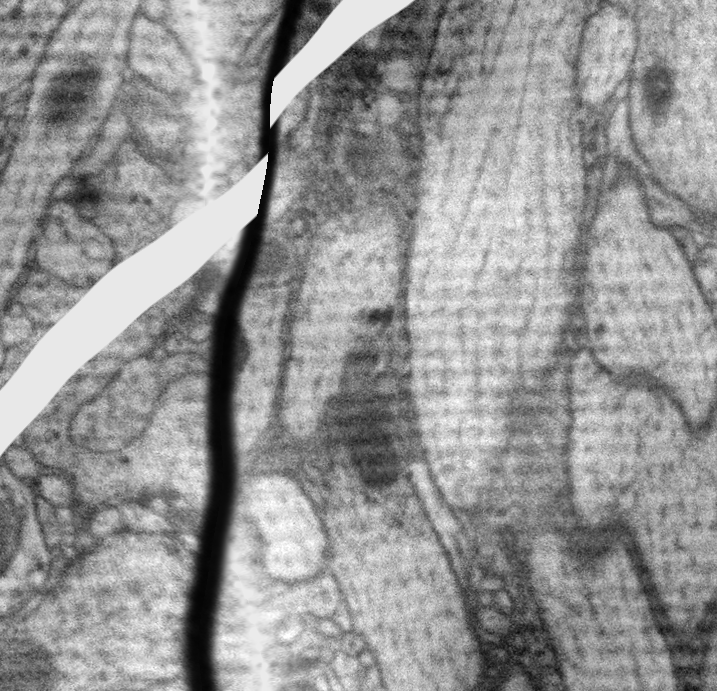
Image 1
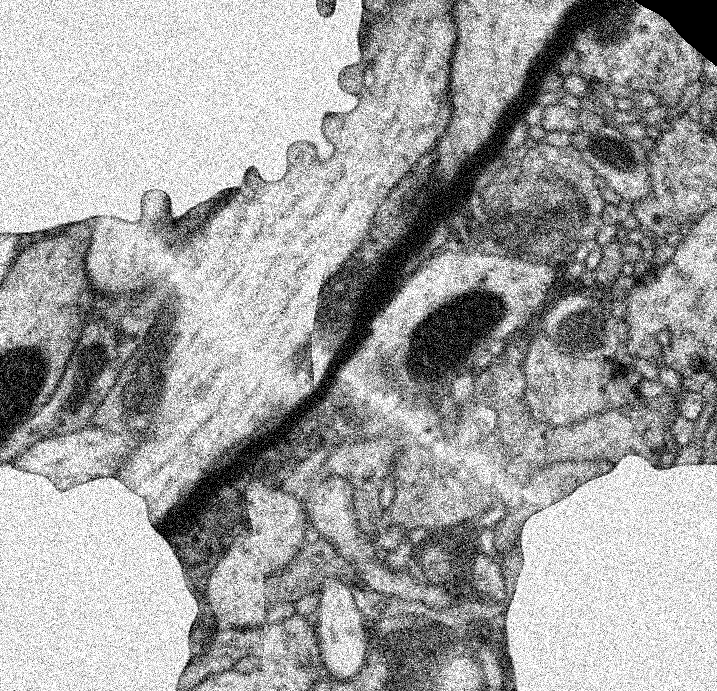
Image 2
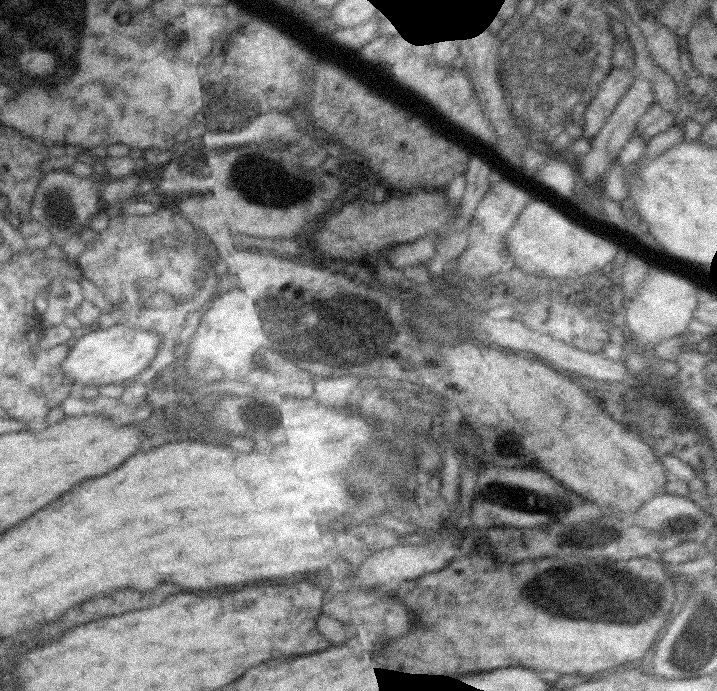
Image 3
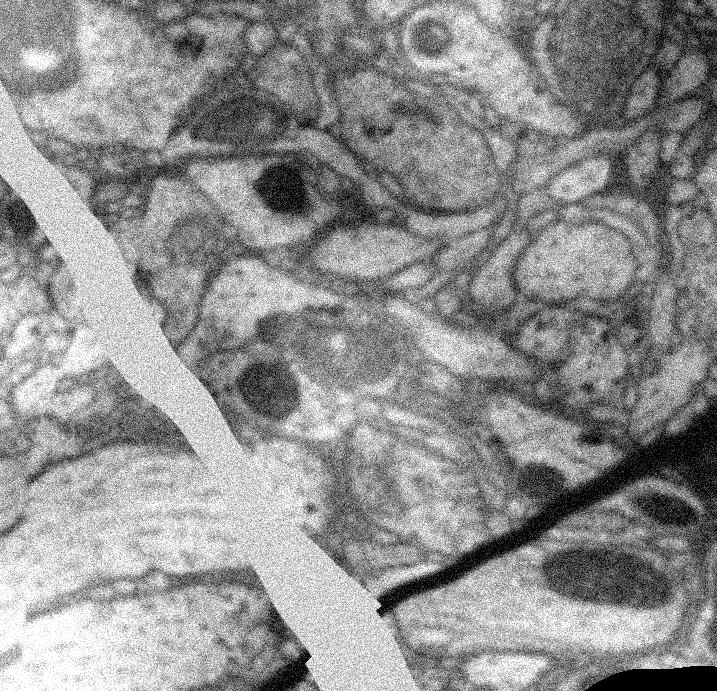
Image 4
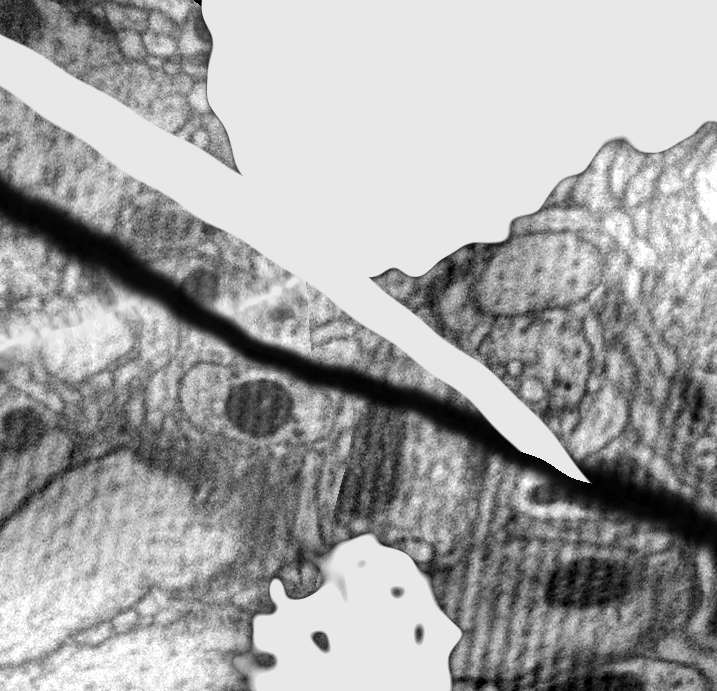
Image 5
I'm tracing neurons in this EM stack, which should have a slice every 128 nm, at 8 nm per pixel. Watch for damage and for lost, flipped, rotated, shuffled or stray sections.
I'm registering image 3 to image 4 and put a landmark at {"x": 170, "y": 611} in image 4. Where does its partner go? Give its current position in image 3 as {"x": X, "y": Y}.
{"x": 181, "y": 623}

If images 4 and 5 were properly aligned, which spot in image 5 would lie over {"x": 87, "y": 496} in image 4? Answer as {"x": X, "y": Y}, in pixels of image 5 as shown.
{"x": 106, "y": 505}

